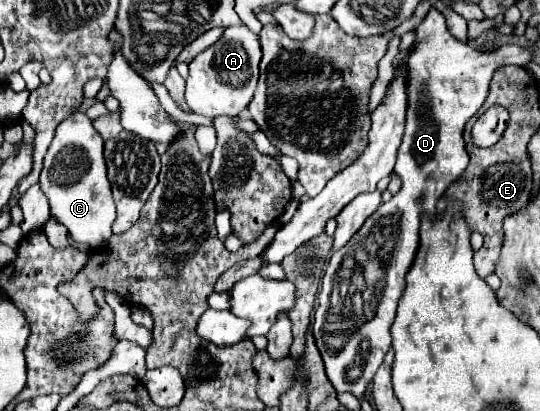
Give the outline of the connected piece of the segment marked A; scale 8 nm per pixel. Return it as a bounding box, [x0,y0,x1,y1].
[185,25,261,119]

